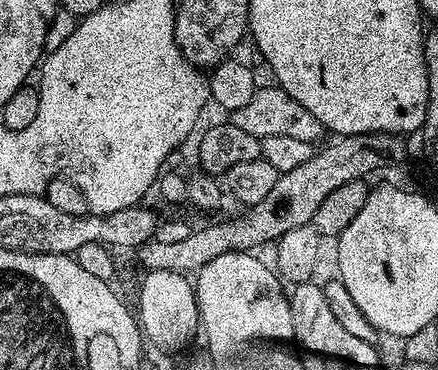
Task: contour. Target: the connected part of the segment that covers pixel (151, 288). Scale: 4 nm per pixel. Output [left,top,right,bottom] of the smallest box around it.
[136,271,200,354]

